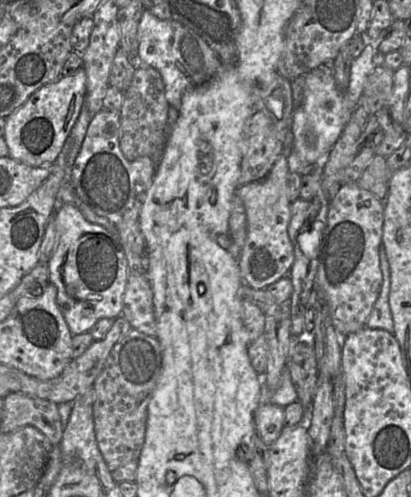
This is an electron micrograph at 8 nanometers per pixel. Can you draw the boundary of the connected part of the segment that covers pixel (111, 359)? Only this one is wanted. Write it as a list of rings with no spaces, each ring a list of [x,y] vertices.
[[[131,329],[112,348],[105,365],[93,383],[94,428],[98,448],[113,480],[135,481],[145,440],[147,409],[161,370],[159,341]]]

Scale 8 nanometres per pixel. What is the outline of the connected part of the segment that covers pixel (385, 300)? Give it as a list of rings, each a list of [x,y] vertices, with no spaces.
[[[385,245],[379,250],[382,272],[382,285],[379,296],[368,316],[365,326],[370,329],[382,329],[394,333],[394,319],[390,308],[391,273]]]

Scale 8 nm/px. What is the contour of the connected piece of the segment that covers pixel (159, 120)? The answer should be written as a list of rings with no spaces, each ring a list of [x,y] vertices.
[[[141,65],[140,67],[135,68],[131,83],[130,83],[129,87],[127,88],[127,90],[124,92],[124,100],[123,100],[123,104],[122,104],[122,107],[120,110],[120,133],[119,133],[120,149],[123,153],[123,155],[128,160],[135,160],[135,159],[138,159],[138,158],[141,158],[144,156],[151,158],[154,162],[154,174],[155,174],[155,165],[158,165],[161,160],[161,157],[162,157],[163,151],[164,151],[164,147],[166,144],[166,140],[168,137],[167,116],[168,116],[169,107],[170,106],[169,106],[166,96],[165,96],[165,86],[164,86],[160,73],[156,69],[154,69],[148,65]]]

